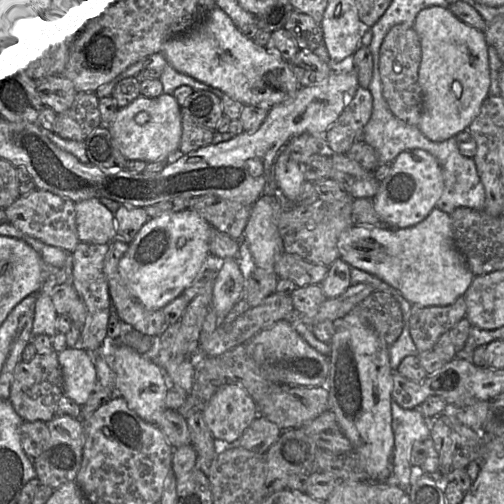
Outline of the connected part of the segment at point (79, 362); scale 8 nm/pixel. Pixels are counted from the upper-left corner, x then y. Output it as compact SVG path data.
M67 347L58 352L63 374L63 393L81 407L87 402L97 385L93 357L85 349Z

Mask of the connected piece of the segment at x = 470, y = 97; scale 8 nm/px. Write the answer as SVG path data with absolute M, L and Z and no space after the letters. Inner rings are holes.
M448 8L422 9L413 25L421 44L419 85L423 108L419 130L431 141L442 142L468 130L489 96L488 44L483 31L457 18Z

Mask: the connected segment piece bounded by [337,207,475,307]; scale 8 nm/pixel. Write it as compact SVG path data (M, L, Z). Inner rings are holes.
M438 207L418 224L409 228L387 228L353 226L341 233L337 247L340 259L350 267L366 271L395 288L404 299L415 306L448 306L463 297L475 275L457 249L450 215Z

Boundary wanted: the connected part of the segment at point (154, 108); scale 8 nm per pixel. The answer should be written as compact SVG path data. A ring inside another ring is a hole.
M171 94L155 98L139 96L127 106L119 108L113 121L107 124L117 148L127 160L146 163L163 161L179 149L182 135L181 106Z

